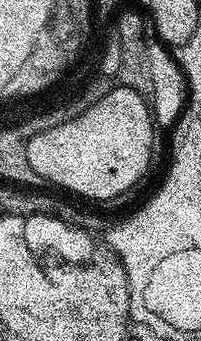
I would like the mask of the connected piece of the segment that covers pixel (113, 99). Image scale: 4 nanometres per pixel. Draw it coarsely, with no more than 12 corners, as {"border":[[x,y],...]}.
{"border":[[113,86],[30,137],[40,180],[104,202],[147,172],[145,95]]}

